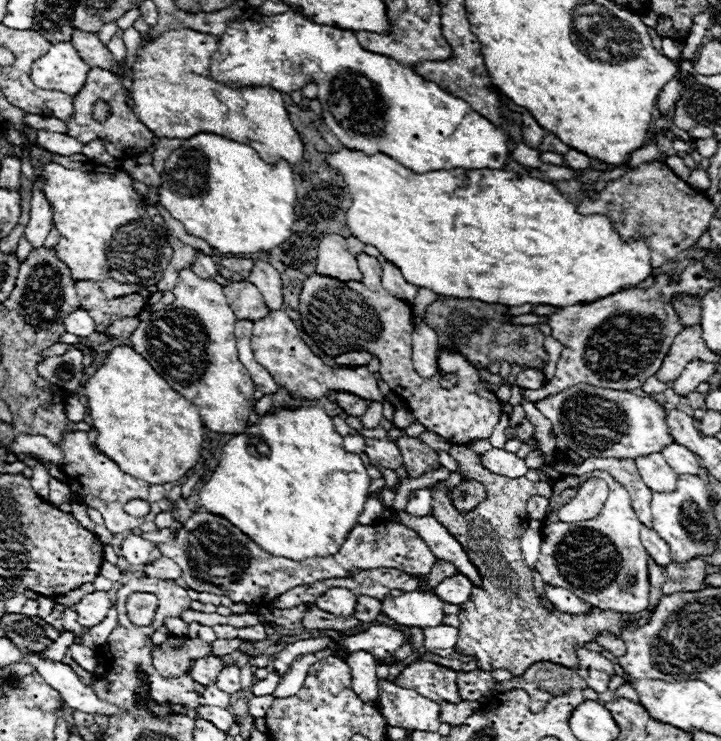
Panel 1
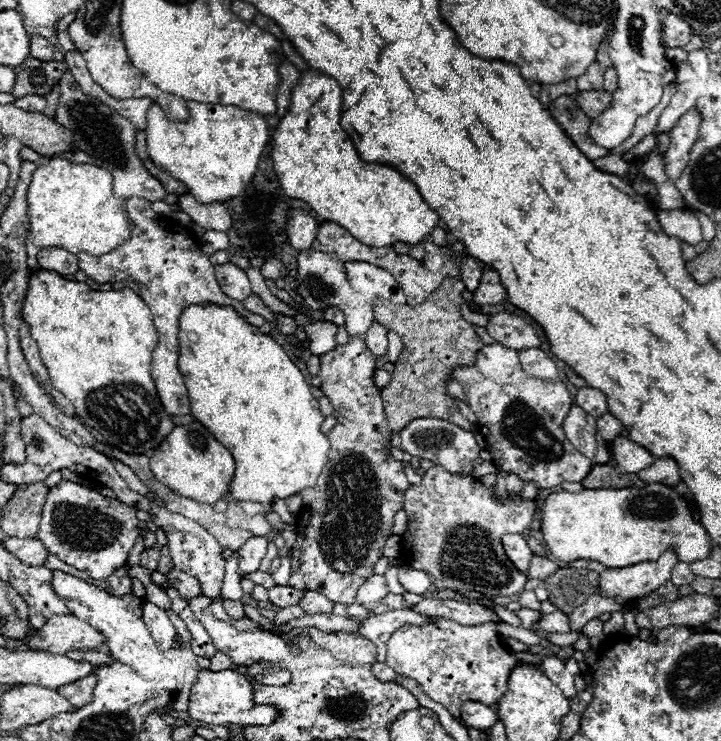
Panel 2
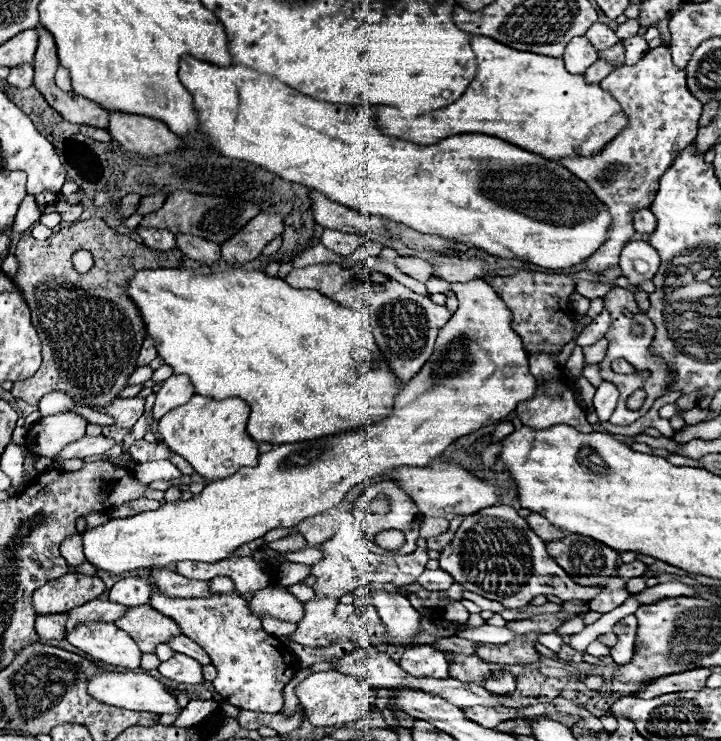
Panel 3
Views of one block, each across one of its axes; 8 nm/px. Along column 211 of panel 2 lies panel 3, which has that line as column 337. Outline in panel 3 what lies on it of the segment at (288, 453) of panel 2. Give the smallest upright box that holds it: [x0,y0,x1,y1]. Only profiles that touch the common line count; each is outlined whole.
[126,266,400,444]

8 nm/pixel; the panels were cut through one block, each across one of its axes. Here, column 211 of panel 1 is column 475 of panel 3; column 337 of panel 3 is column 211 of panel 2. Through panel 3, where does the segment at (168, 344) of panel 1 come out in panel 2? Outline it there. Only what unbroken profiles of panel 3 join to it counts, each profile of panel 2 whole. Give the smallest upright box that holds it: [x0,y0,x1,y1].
[150,422,236,504]

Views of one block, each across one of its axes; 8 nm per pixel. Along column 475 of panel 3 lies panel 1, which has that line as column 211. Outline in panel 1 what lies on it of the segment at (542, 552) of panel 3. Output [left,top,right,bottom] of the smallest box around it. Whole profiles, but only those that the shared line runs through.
[154,512,436,604]

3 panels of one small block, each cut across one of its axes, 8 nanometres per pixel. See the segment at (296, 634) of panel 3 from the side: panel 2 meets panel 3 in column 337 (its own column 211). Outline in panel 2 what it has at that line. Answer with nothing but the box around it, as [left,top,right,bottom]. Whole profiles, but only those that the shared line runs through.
[192,594,296,666]

